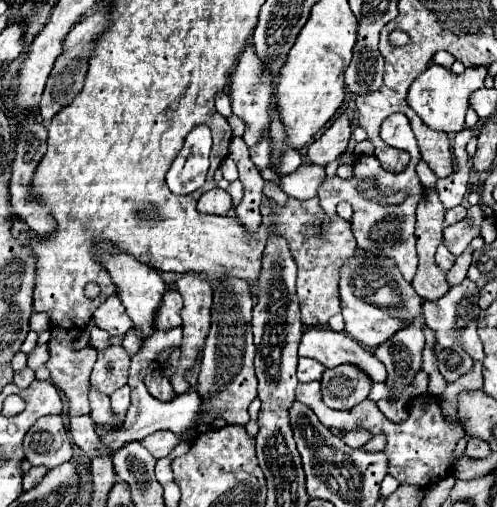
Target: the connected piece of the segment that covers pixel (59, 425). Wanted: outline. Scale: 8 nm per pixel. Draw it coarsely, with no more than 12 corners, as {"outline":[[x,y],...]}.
{"outline":[[62,415],[40,417],[24,437],[32,467],[74,457]]}

